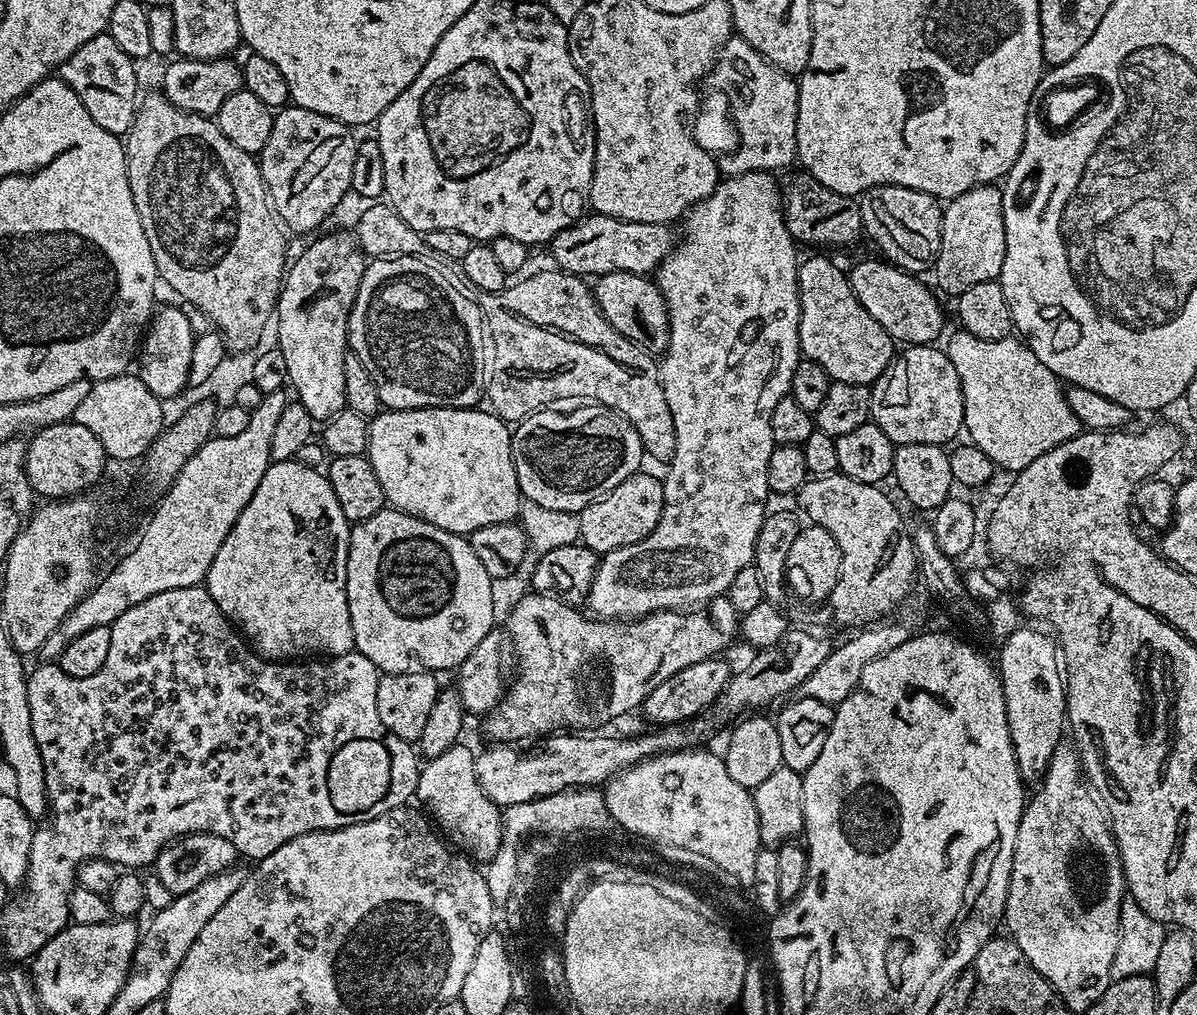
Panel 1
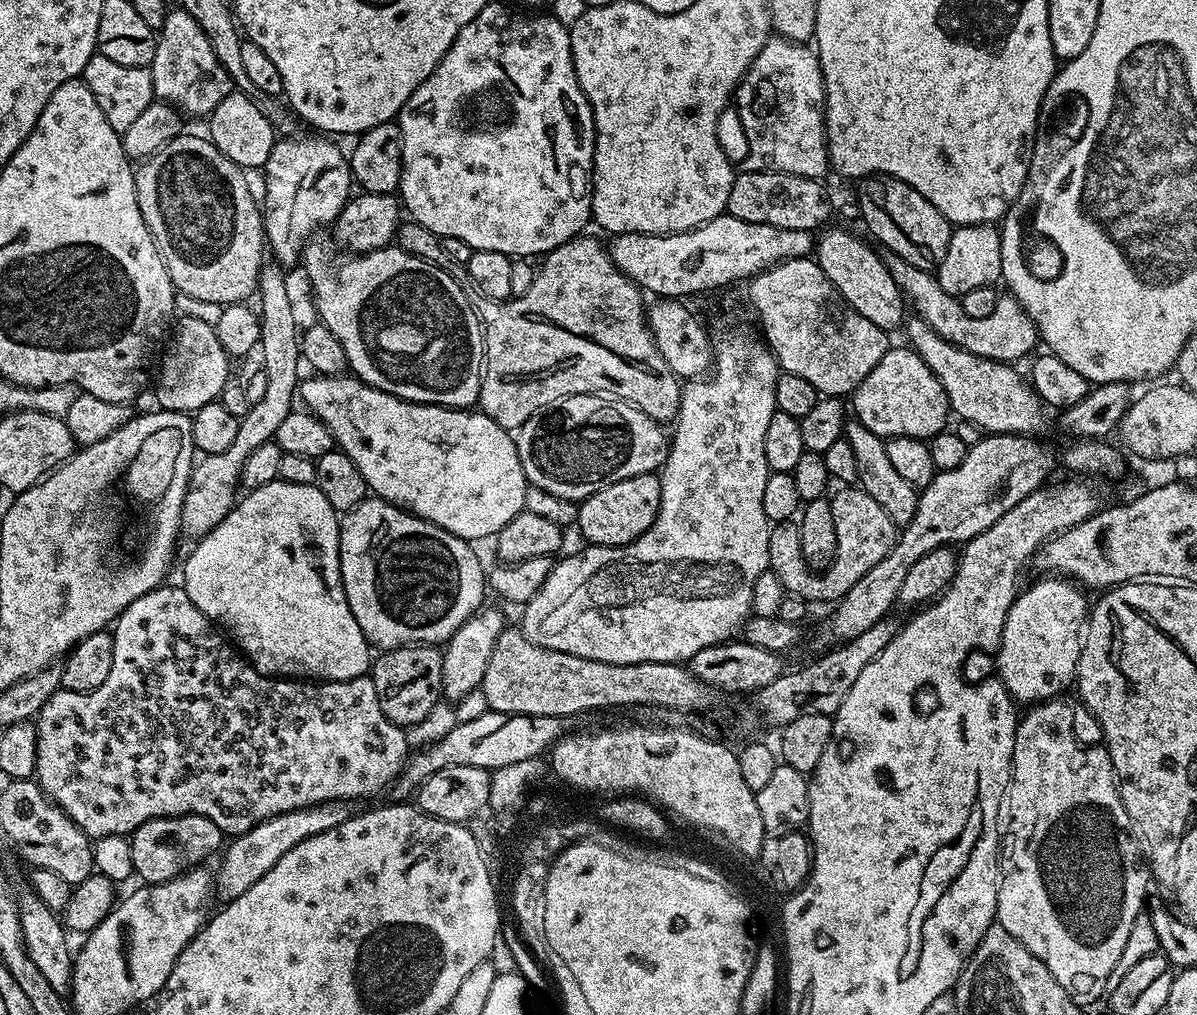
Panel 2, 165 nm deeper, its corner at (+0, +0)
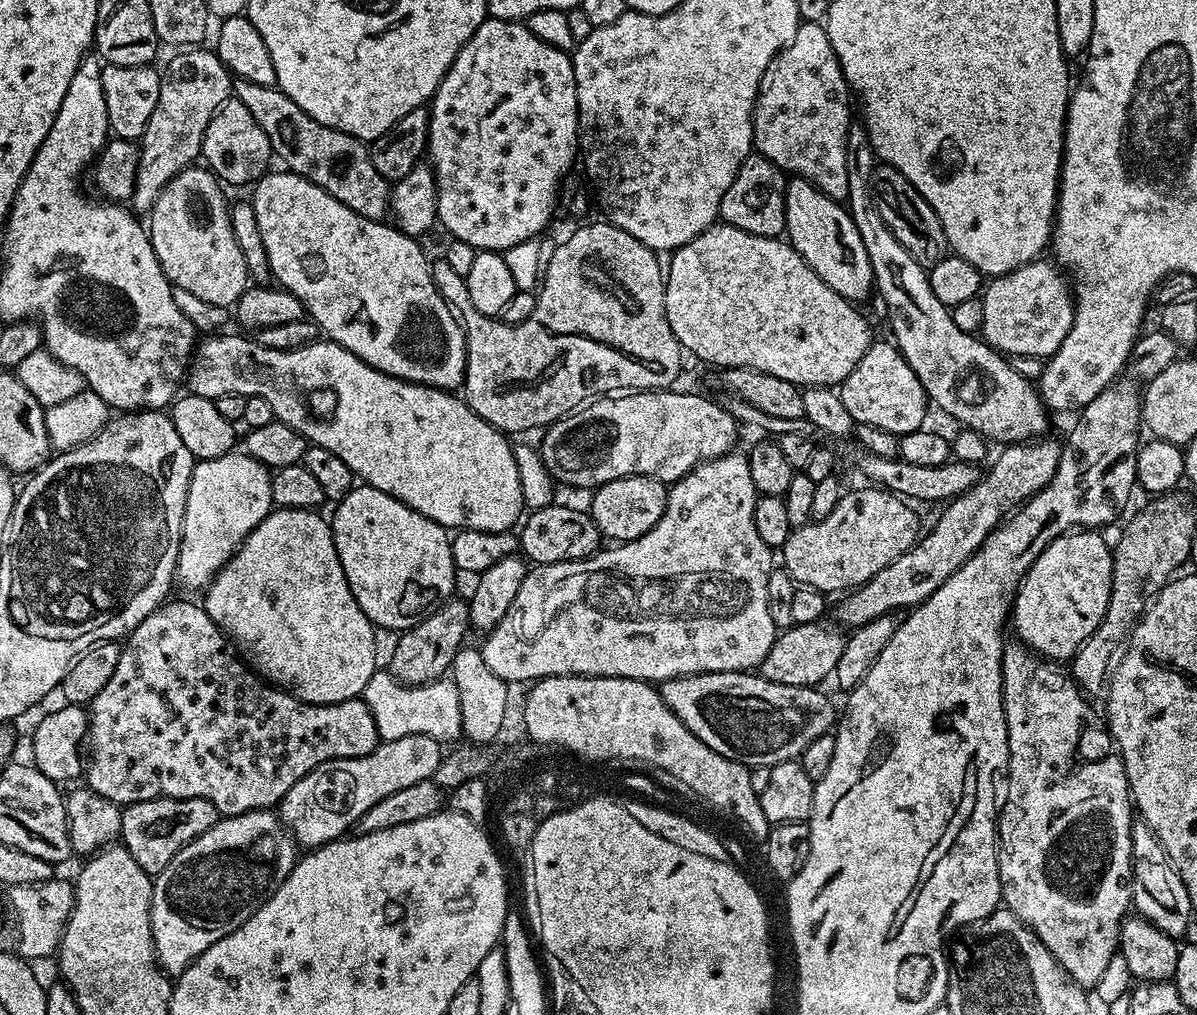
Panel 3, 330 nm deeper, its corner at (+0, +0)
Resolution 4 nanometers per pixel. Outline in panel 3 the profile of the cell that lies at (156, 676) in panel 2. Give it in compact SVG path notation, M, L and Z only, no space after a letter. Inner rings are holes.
M174 600L161 604L134 631L128 633L120 650L118 667L114 669L114 678L106 682L106 687L90 705L86 744L87 747L92 747L92 761L89 759L86 764L86 784L102 798L119 806L137 804L139 800L153 800L159 796L206 798L215 806L221 817L258 812L279 805L286 790L290 790L290 786L294 786L298 778L310 774L310 770L314 770L322 762L370 754L376 745L381 743L374 714L370 714L363 699L357 698L337 704L303 704L297 696L291 696L288 692L265 682L243 659L238 658L237 653L230 647L228 637L210 619L203 606L199 603L191 604L188 600Z

